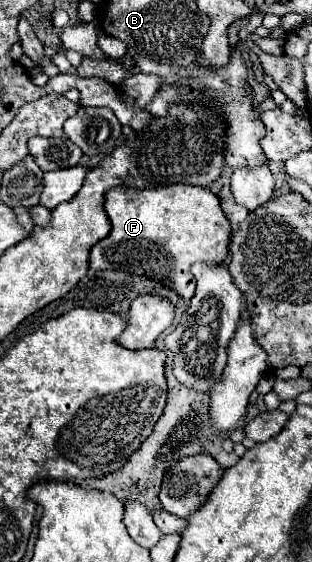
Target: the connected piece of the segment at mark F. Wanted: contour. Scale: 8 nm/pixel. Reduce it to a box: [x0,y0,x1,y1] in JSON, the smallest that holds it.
[92,187,230,299]

